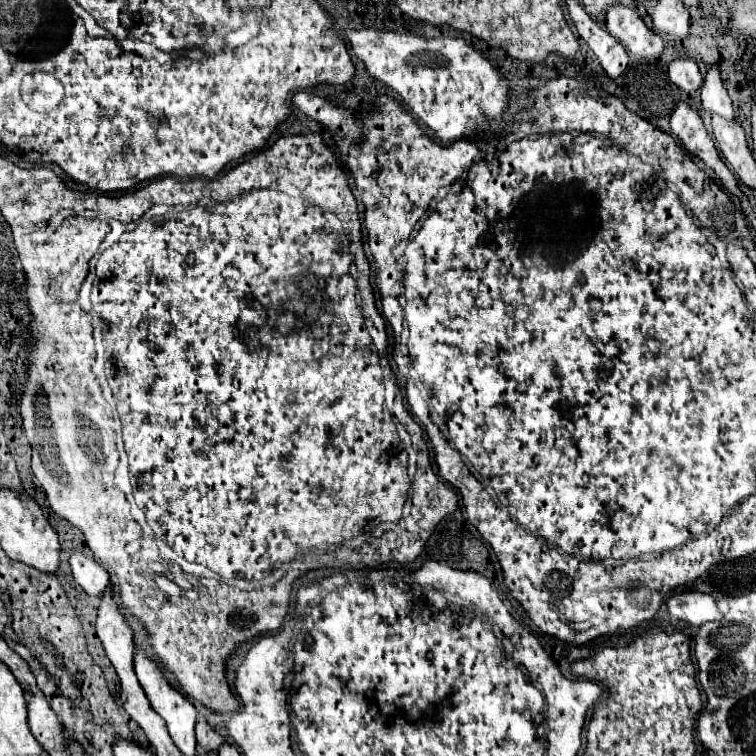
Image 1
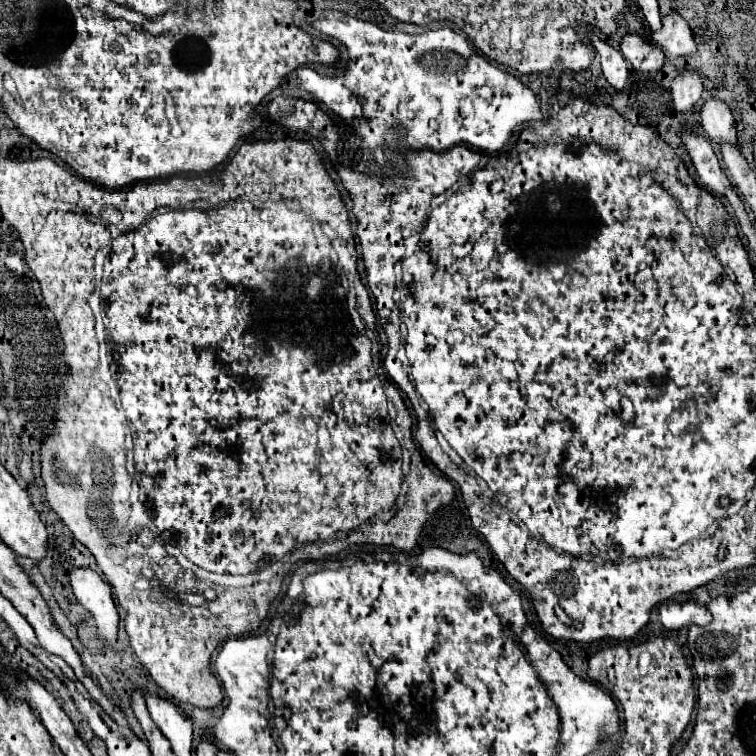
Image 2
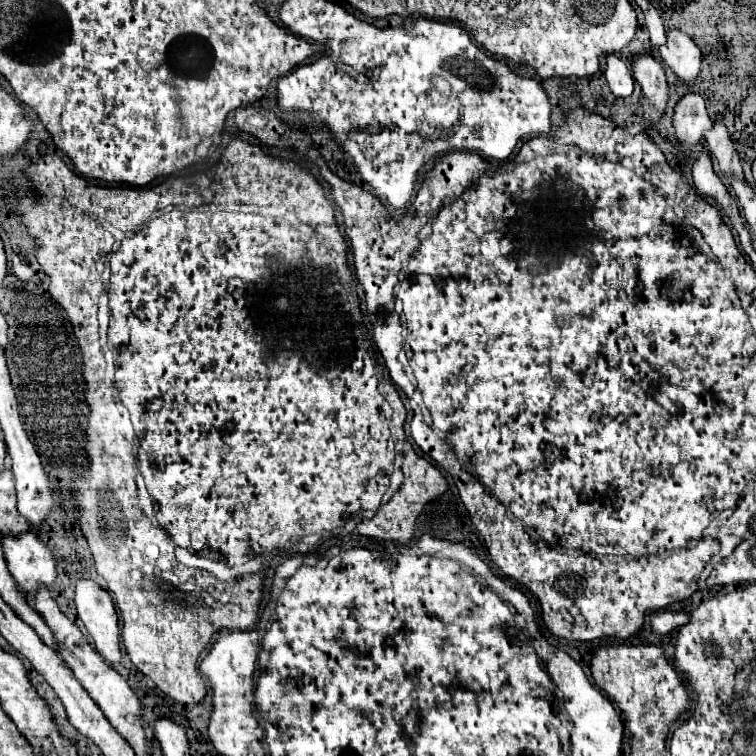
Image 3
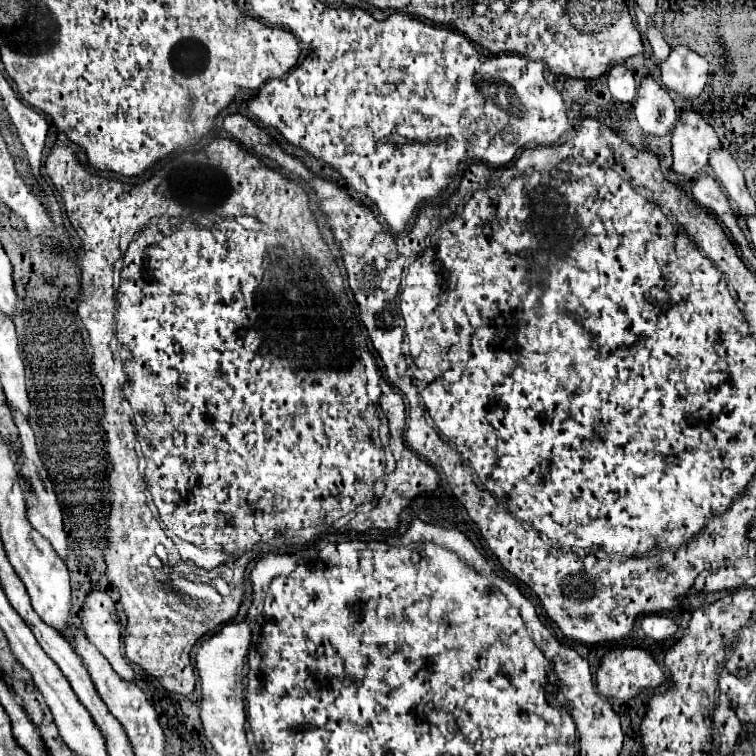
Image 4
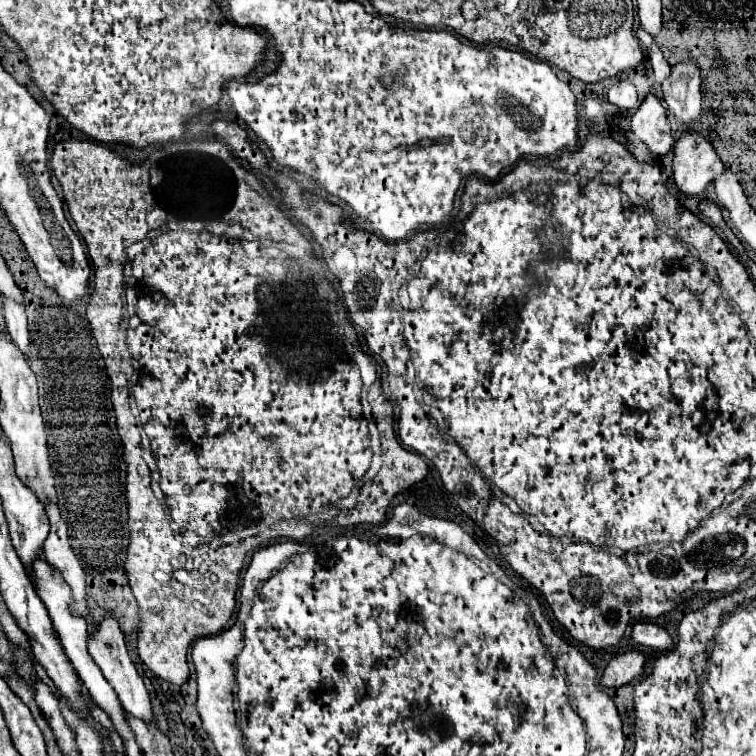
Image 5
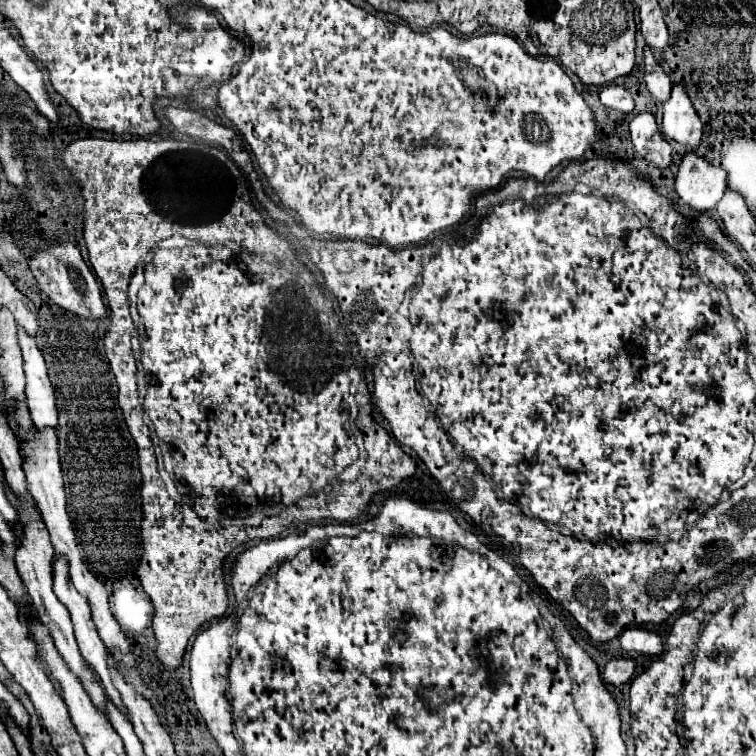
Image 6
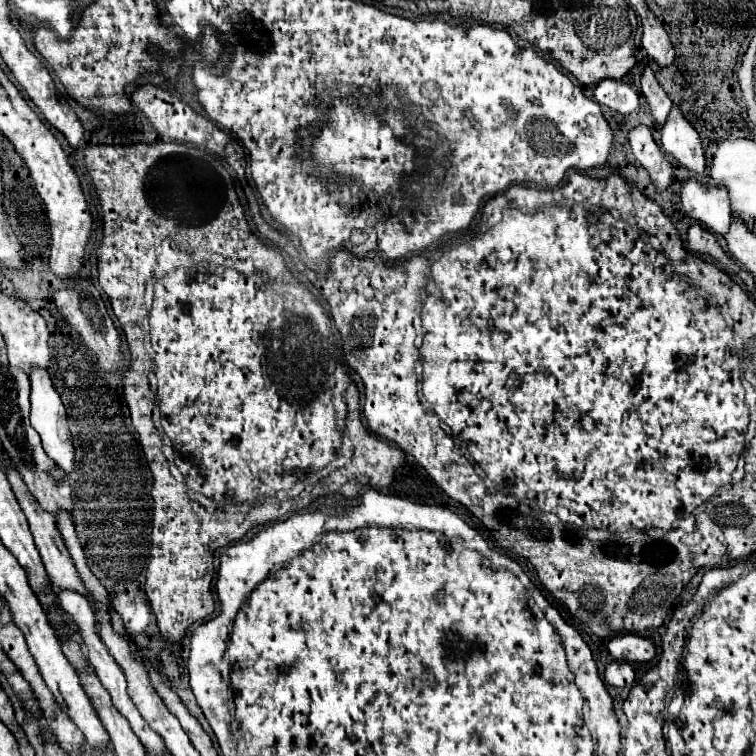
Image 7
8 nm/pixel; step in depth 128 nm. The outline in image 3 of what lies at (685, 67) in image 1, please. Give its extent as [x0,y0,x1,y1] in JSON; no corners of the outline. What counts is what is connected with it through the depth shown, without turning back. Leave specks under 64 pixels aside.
[674,92,712,146]

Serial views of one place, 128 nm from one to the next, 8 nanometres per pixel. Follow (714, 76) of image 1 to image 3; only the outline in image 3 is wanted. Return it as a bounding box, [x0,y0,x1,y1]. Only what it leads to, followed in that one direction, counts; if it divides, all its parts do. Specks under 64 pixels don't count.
[704,120,744,178]

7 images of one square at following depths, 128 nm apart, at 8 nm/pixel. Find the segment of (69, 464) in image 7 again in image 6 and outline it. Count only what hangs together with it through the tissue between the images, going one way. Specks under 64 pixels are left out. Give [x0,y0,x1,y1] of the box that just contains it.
[18,328,58,428]

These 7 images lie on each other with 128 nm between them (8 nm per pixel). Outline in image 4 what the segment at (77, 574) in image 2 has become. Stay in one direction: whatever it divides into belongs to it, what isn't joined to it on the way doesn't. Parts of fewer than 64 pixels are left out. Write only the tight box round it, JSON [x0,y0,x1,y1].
[82,590,134,682]

